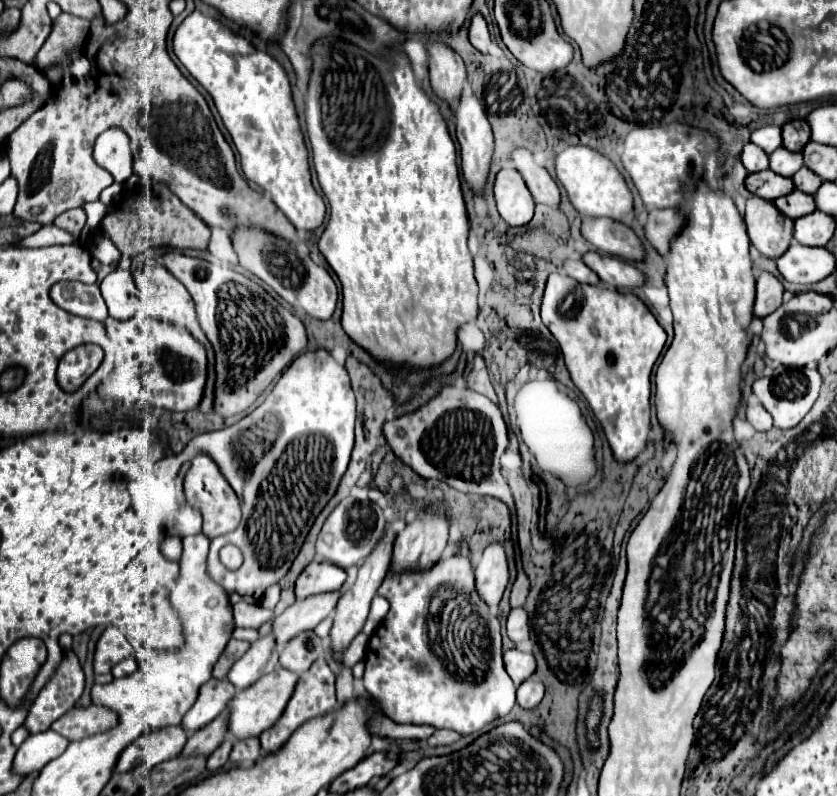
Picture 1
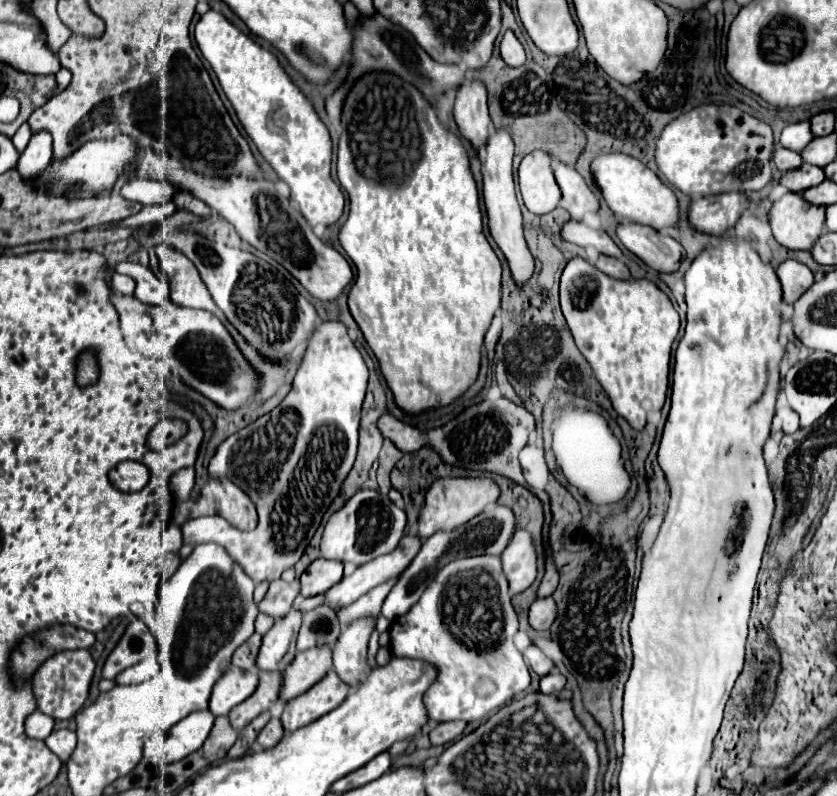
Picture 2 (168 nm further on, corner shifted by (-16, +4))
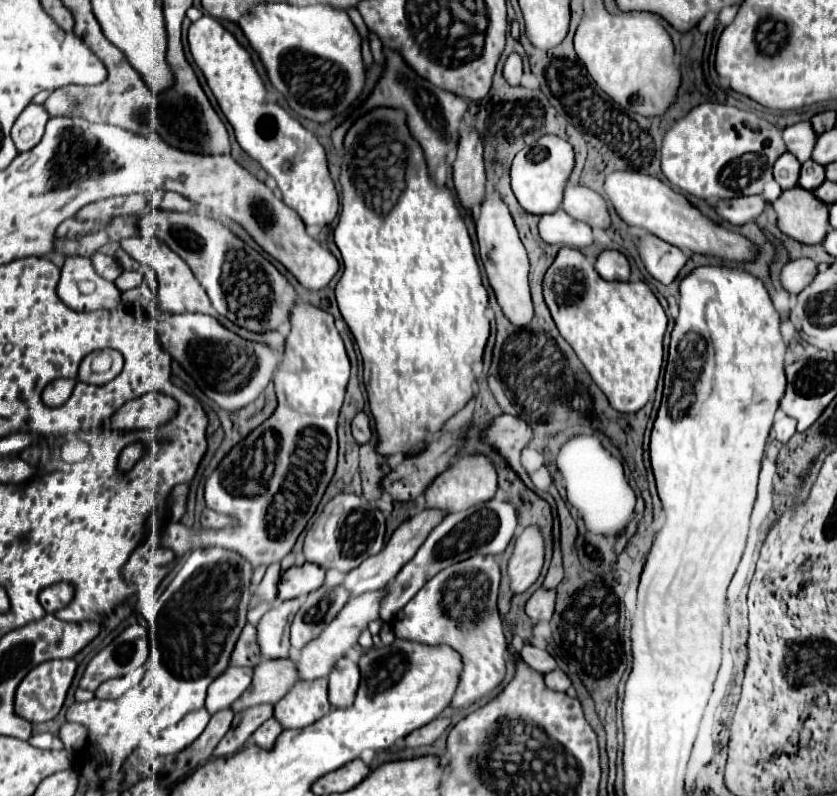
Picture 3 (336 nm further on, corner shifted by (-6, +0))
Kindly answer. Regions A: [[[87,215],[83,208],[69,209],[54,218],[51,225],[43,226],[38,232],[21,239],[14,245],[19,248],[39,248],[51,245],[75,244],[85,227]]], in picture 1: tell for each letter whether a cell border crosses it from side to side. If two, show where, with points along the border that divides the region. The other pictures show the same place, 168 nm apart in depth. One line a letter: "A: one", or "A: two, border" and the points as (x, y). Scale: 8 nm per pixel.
A: two, border (52, 224), (68, 230), (76, 237)

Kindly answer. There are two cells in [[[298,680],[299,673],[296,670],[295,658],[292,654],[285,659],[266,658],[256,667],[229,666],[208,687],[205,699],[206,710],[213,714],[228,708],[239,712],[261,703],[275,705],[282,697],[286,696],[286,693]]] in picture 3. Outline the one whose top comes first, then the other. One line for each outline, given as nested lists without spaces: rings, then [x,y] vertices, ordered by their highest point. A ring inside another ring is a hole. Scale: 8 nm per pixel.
[[[292,654],[285,659],[266,658],[253,669],[252,683],[231,706],[235,712],[258,706],[261,703],[275,705],[299,680],[295,658]]]
[[[229,666],[208,687],[206,710],[213,714],[234,704],[252,683],[253,667]]]

